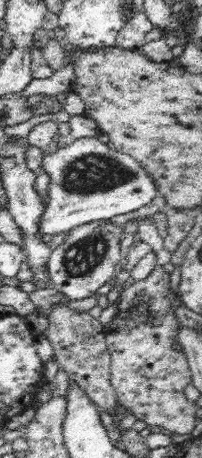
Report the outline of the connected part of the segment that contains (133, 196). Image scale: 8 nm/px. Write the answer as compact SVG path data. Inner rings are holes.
M96 137L77 138L56 152L43 156L39 168L41 172L46 172L50 176L47 187L48 204L45 204L37 230L42 235L62 234L92 221L103 221L118 214L138 210L158 196L153 178L139 162L129 154L110 149L106 143L102 143Z

